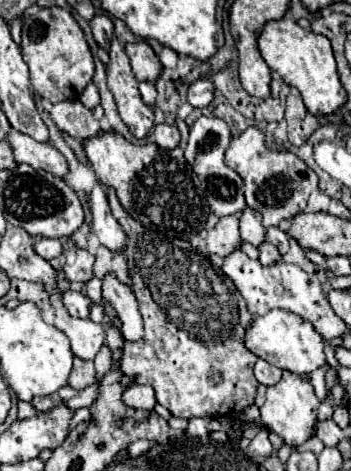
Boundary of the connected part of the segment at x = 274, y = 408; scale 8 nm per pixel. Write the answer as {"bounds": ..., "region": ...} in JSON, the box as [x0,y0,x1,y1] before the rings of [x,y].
{"bounds":[260,372,320,446],"region":[[[284,372],[282,380],[278,384],[270,386],[268,392],[266,392],[266,402],[260,408],[262,426],[268,428],[270,432],[278,434],[284,444],[300,446],[300,444],[304,444],[314,434],[318,406],[320,406],[320,402],[316,400],[314,388],[310,386],[310,382],[294,376],[292,372]]]}

